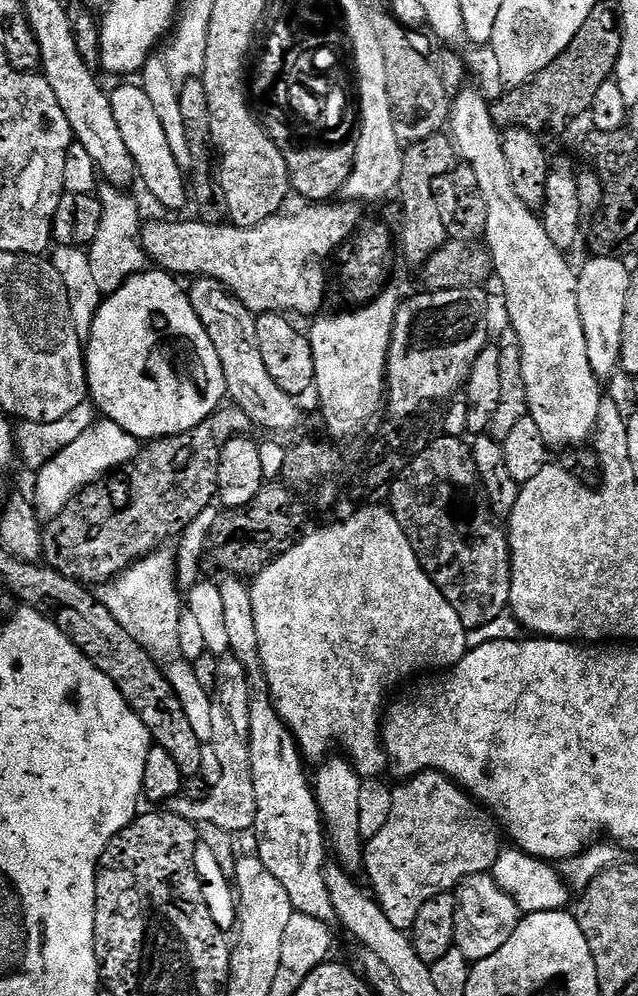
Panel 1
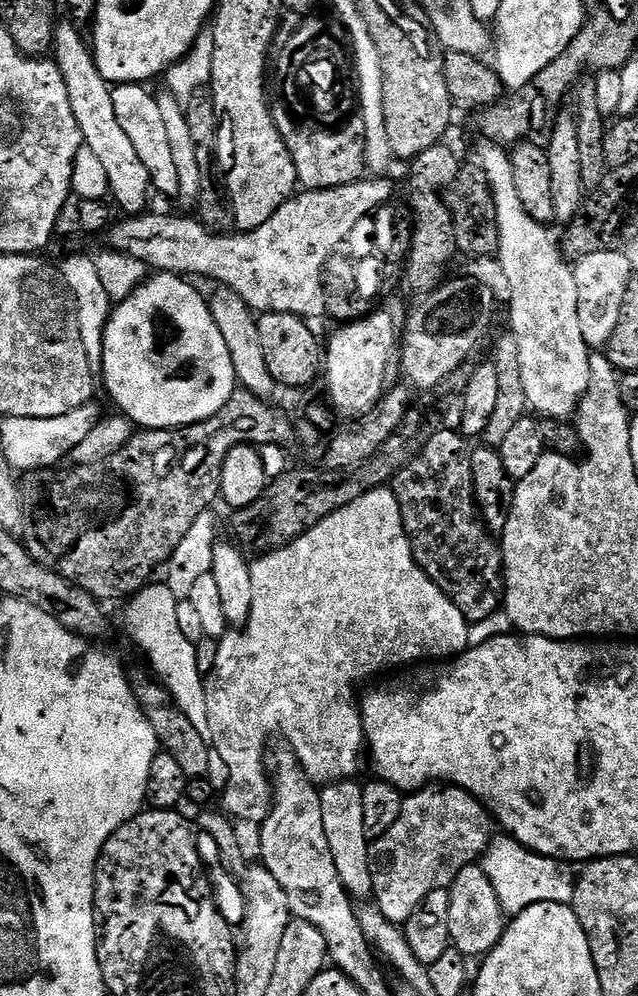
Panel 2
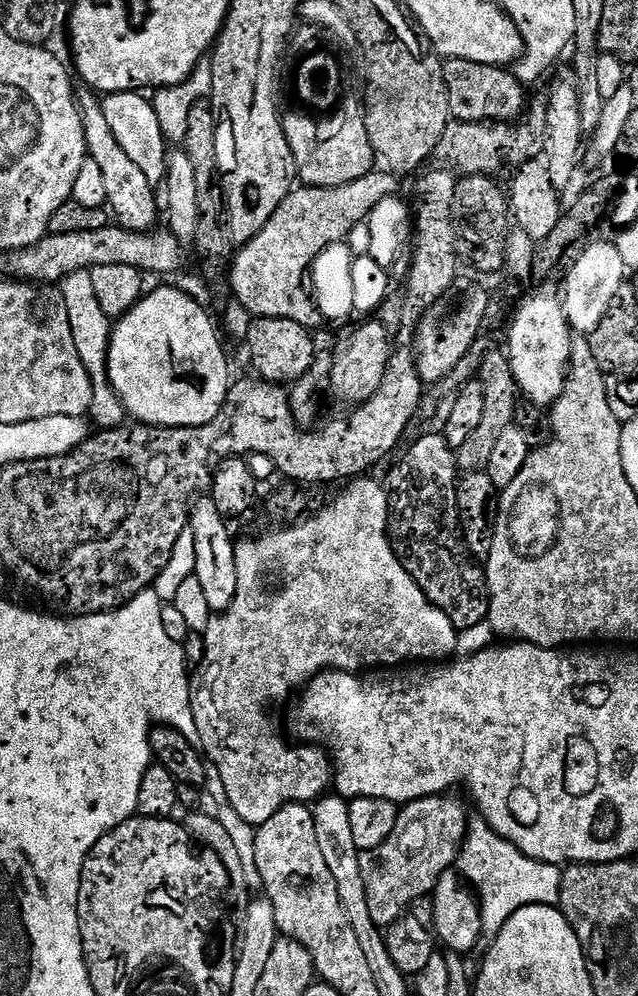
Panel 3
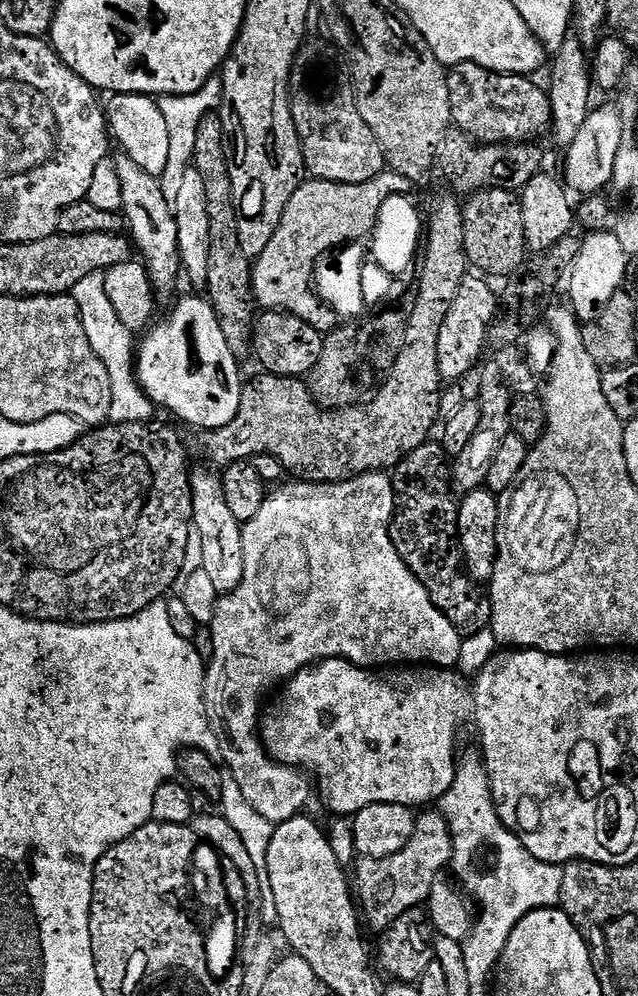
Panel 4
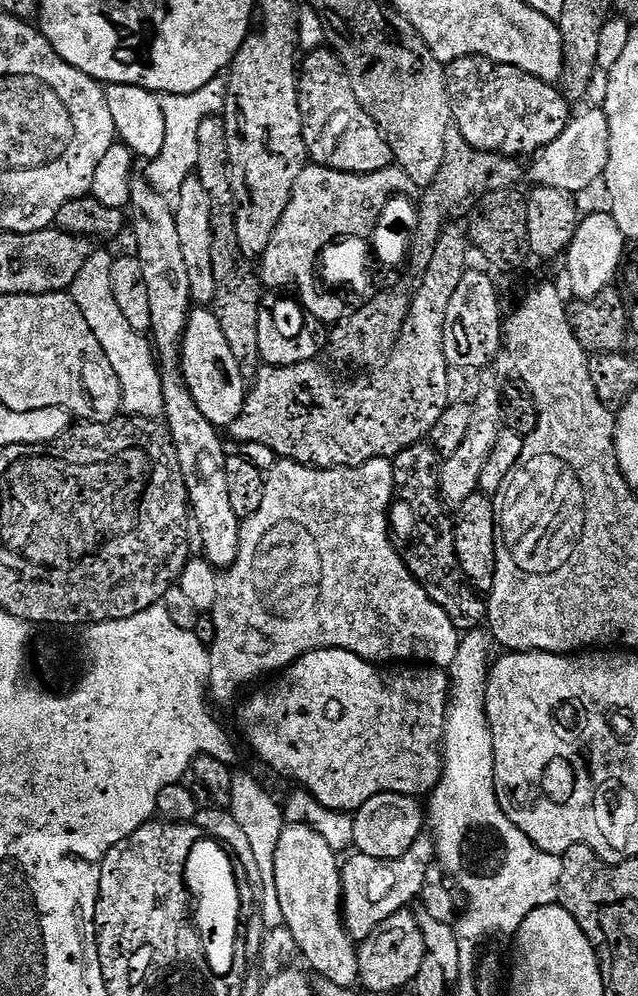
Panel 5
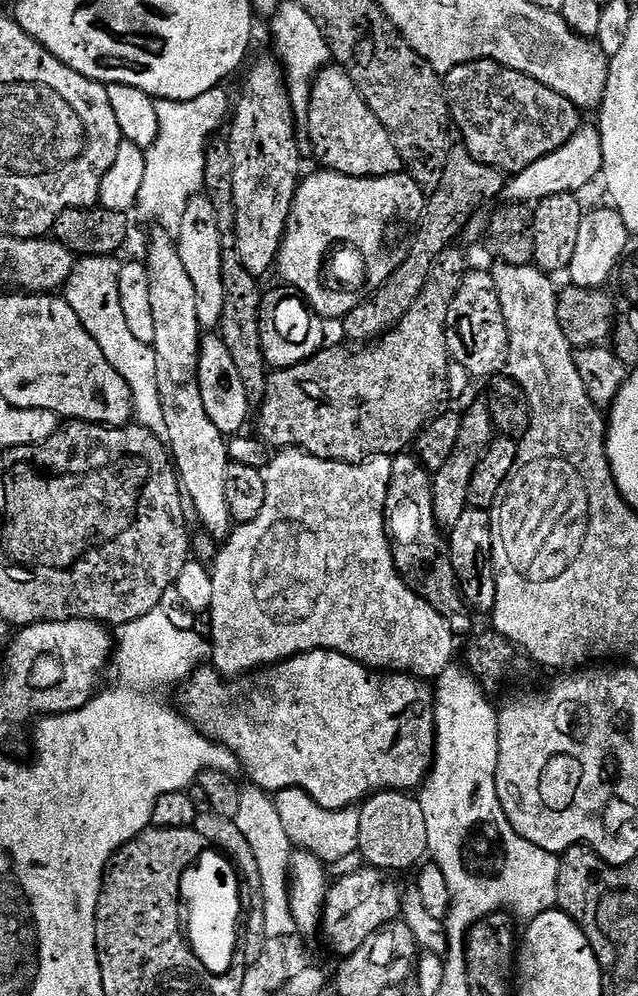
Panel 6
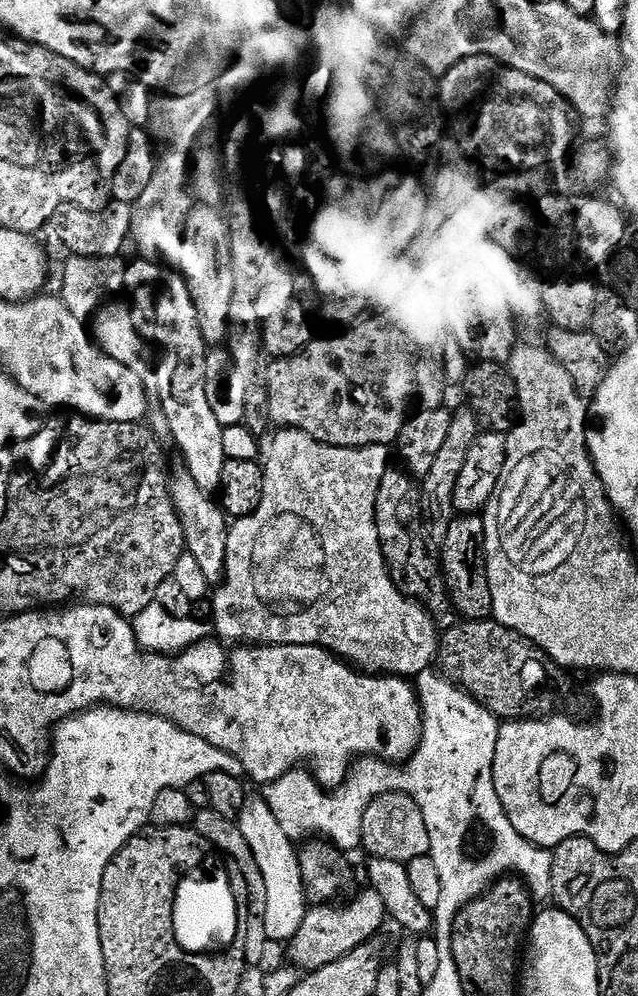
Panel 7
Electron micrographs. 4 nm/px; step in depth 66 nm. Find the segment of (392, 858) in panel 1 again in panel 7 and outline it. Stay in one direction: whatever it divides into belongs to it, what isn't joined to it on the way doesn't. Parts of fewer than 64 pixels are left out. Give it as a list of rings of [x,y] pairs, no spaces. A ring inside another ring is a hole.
[[[366,890],[349,908],[336,907],[340,906],[333,906],[331,903],[324,902],[319,906],[312,906],[307,909],[301,929],[286,944],[287,959],[296,968],[309,973],[317,972],[322,966],[330,966],[330,962],[338,962],[342,958],[346,958],[358,946],[369,943],[373,939],[372,935],[383,926],[384,920],[386,924],[384,902],[376,891]]]

